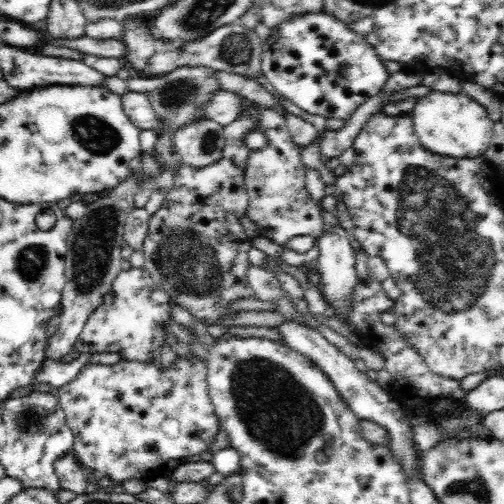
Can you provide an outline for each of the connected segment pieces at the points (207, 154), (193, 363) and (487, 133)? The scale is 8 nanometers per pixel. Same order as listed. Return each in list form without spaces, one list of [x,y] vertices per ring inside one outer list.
[[[201,118],[172,134],[173,152],[180,154],[181,163],[196,168],[208,166],[222,158],[226,142],[223,132],[218,122]]]
[[[176,356],[175,363],[171,367],[160,369],[158,365],[158,362],[154,361],[134,362],[133,360],[120,360],[118,363],[112,364],[112,366],[102,366],[102,364],[88,362],[72,382],[68,382],[68,384],[64,384],[64,386],[59,388],[59,403],[65,412],[67,425],[71,428],[74,435],[72,454],[77,457],[79,462],[87,470],[87,482],[100,482],[102,478],[109,478],[115,484],[122,484],[122,482],[126,482],[130,478],[142,478],[146,480],[149,474],[161,473],[168,460],[184,461],[194,454],[209,452],[209,446],[216,433],[220,430],[220,423],[209,395],[207,364],[202,363],[196,356],[190,361],[188,359],[178,359]]]
[[[430,91],[417,100],[410,111],[416,136],[422,146],[436,155],[455,159],[482,157],[490,146],[495,122],[487,110],[472,97],[464,94]]]

